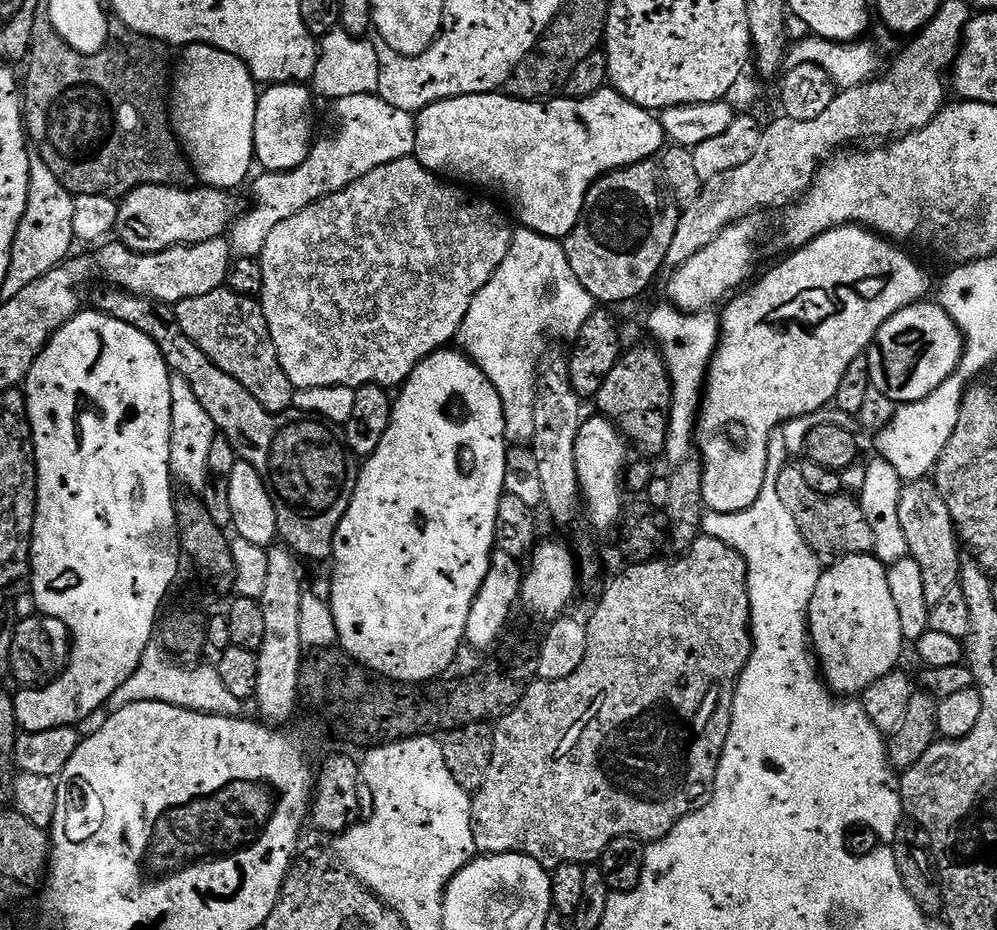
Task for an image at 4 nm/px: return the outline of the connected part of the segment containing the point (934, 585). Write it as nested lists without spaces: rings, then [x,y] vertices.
[[[931,479],[909,480],[903,485],[901,500],[898,502],[898,517],[906,542],[909,543],[908,555],[918,562],[922,570],[926,602],[932,605],[940,601],[951,588],[959,585],[962,541],[956,534],[950,510],[946,510],[946,502],[942,502],[942,494],[938,494]]]

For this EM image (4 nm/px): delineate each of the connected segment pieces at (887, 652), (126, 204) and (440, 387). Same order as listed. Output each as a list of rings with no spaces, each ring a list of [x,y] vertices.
[[[875,555],[847,556],[829,563],[818,578],[814,598],[808,607],[810,643],[822,669],[822,675],[829,688],[844,698],[856,698],[865,692],[878,678],[897,671],[900,655],[906,641],[890,594],[888,569]]]
[[[142,186],[119,201],[115,235],[119,243],[135,252],[161,252],[167,248],[221,239],[238,216],[236,200],[232,196],[235,195],[231,191],[207,186]]]
[[[463,351],[431,352],[408,376],[406,383],[399,389],[400,397],[394,400],[390,426],[382,437],[382,446],[363,461],[356,478],[354,498],[338,526],[332,539],[332,596],[330,603],[334,614],[334,626],[338,626],[339,647],[351,656],[355,663],[361,664],[369,672],[388,682],[423,686],[435,681],[456,660],[460,644],[465,643],[466,624],[470,618],[470,608],[486,582],[486,574],[492,565],[492,558],[497,551],[496,523],[498,522],[498,502],[505,496],[504,479],[506,478],[506,454],[509,442],[506,436],[506,418],[502,410],[502,398],[498,390],[482,374],[474,361],[468,359]]]

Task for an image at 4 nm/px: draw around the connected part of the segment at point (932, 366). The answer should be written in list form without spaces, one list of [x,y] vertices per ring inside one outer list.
[[[928,303],[912,304],[898,310],[894,318],[880,327],[866,353],[872,386],[897,406],[913,404],[938,390],[938,386],[942,386],[942,382],[954,374],[960,355],[964,352],[964,338],[950,314],[946,314],[939,303]]]

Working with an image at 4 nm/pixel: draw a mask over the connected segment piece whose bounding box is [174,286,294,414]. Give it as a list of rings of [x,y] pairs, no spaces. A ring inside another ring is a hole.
[[[225,286],[205,296],[186,298],[174,307],[178,326],[182,326],[186,338],[190,338],[222,374],[230,374],[234,382],[242,382],[267,412],[284,414],[293,407],[294,389],[290,378],[286,378],[286,370],[282,370],[282,362],[278,362],[278,350],[259,299],[232,292]]]

